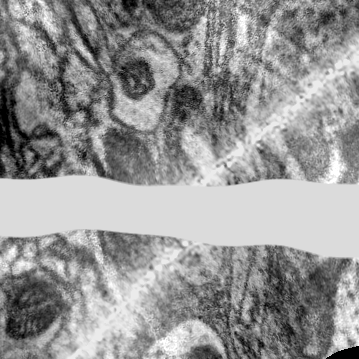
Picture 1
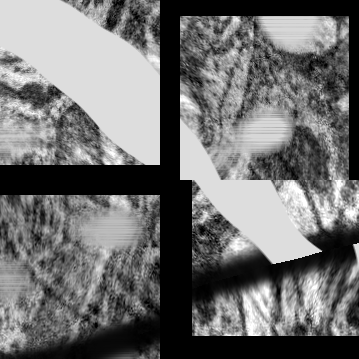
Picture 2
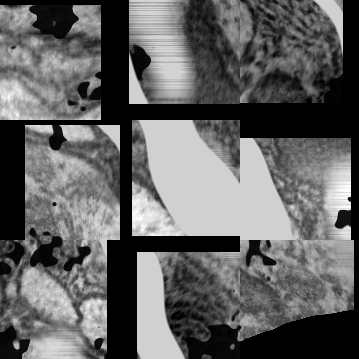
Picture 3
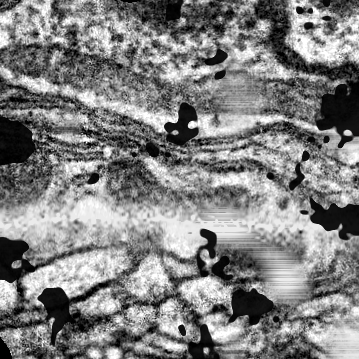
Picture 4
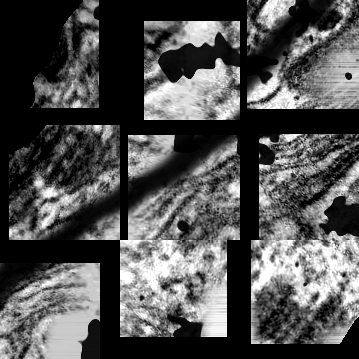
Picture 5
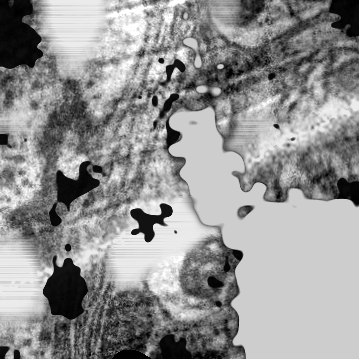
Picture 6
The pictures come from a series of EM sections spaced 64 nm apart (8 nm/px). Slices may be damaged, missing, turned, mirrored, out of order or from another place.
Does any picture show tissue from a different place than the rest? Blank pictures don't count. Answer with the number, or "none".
3

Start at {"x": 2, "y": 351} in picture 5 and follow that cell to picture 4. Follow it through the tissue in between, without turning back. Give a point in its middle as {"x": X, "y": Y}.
{"x": 349, "y": 153}

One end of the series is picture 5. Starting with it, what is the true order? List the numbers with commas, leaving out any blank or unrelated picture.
5, 6, 1, 2, 4

